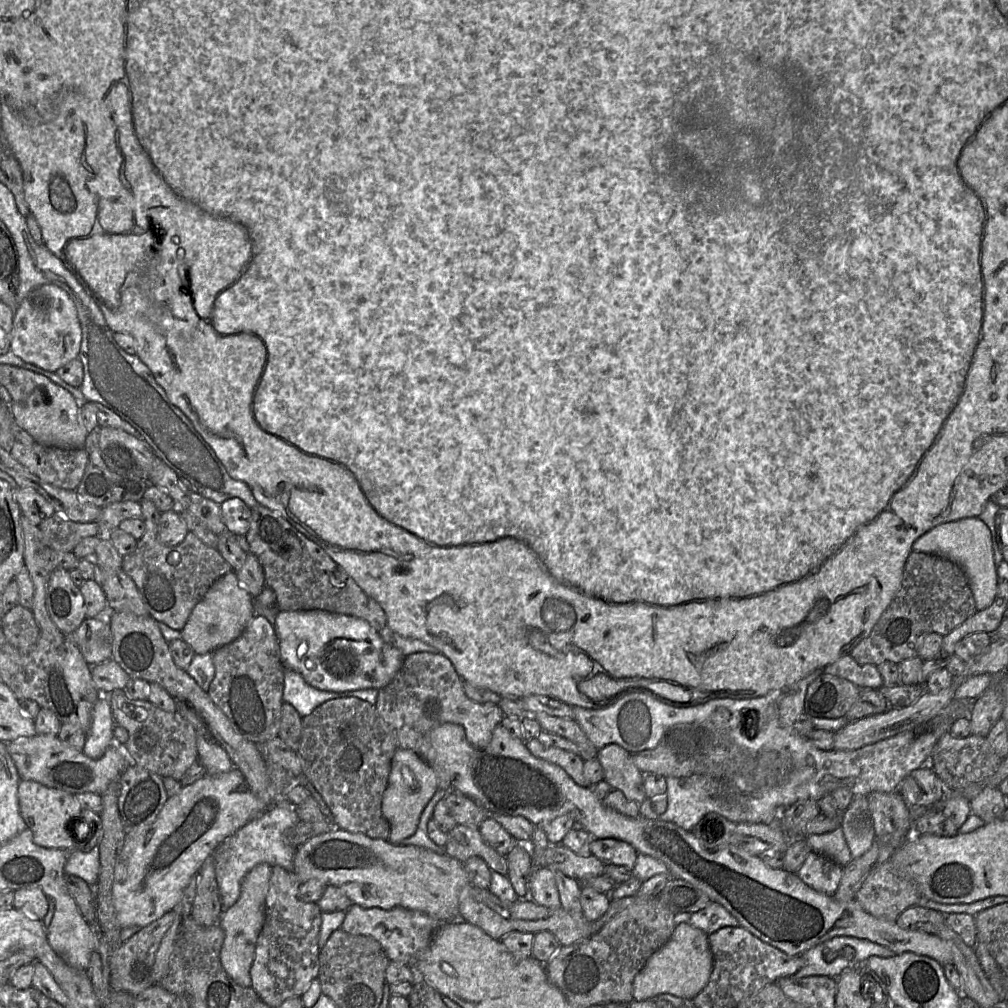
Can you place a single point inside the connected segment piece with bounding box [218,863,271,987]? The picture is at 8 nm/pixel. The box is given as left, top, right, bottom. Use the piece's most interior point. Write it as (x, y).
(242, 923)

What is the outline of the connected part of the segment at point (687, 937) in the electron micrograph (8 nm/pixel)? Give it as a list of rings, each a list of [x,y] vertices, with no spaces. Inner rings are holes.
[[[688,923],[676,925],[670,939],[647,960],[633,981],[633,1000],[655,999],[670,994],[691,1001],[707,985],[713,969],[708,935]]]

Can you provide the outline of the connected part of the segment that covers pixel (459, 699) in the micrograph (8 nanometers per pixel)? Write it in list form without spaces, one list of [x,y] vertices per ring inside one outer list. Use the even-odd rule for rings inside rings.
[[[416,652],[405,656],[403,665],[394,679],[384,688],[378,689],[379,693],[375,703],[380,717],[395,731],[399,748],[416,752],[429,764],[437,775],[438,789],[444,791],[452,787],[451,779],[437,763],[429,741],[430,732],[444,723],[458,724],[464,728],[469,743],[476,748],[484,748],[491,741],[494,728],[501,723],[504,717],[504,713],[497,704],[479,703],[470,699],[464,692],[462,681],[450,660],[442,653]]]

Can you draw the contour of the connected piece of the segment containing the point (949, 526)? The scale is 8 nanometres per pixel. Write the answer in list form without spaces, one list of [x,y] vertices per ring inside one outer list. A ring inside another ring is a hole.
[[[978,517],[964,518],[935,526],[912,545],[913,551],[935,554],[961,567],[973,593],[976,610],[989,607],[997,594],[998,576],[994,563],[991,532]]]

